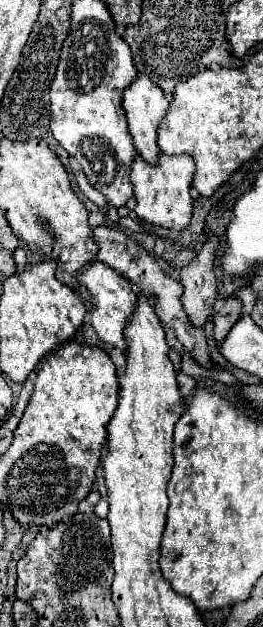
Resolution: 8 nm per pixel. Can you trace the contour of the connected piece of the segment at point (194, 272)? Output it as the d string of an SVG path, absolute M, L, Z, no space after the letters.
M212 236L198 256L180 270L180 284L184 286L182 304L194 326L204 326L216 302L216 260L220 238Z

